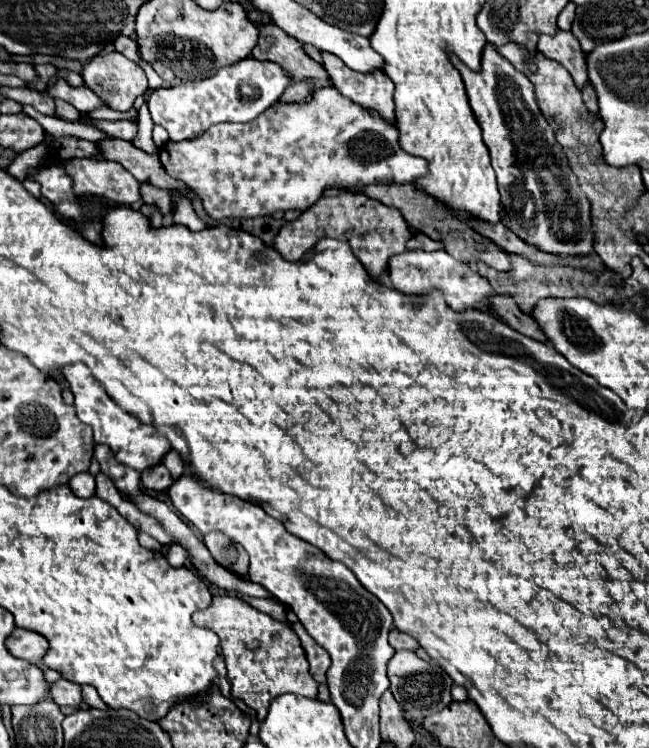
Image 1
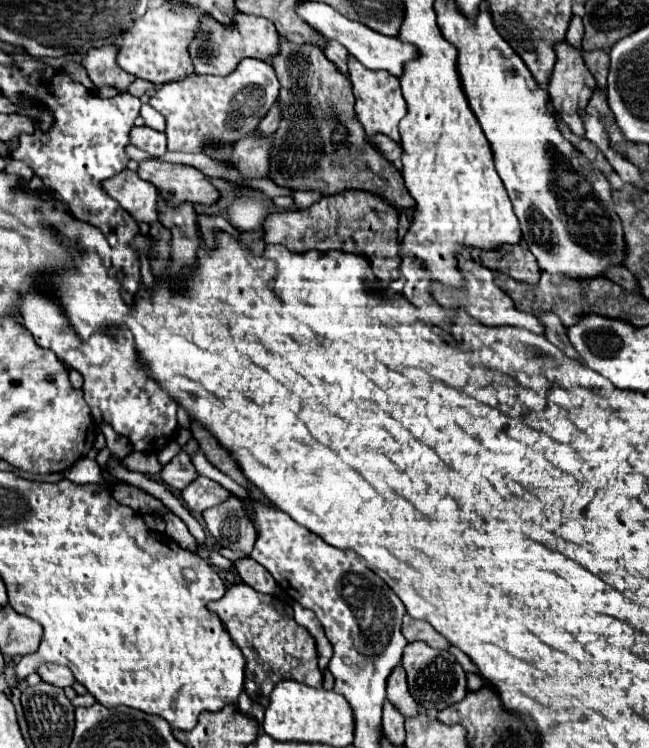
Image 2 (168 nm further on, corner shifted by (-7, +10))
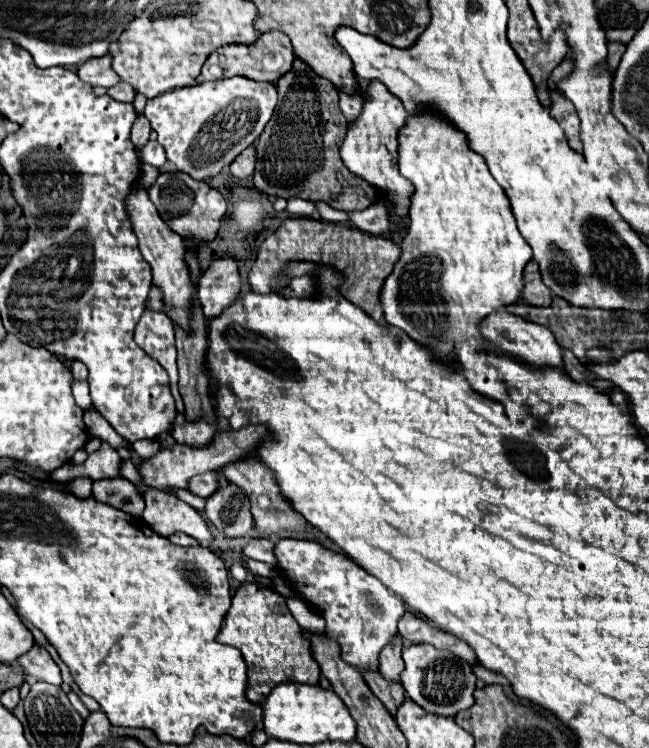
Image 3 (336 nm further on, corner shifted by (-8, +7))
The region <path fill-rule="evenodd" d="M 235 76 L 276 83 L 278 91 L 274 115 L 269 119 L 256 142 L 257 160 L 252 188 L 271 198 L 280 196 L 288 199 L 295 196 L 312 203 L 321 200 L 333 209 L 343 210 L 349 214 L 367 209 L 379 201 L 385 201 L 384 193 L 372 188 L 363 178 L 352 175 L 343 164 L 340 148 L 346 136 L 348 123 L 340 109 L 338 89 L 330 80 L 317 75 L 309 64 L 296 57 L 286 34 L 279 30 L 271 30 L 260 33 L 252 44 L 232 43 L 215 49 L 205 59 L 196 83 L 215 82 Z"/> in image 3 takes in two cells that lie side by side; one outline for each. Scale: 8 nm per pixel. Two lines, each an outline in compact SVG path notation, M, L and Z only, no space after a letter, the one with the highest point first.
M279 30L260 33L252 44L232 43L219 47L207 56L196 83L215 82L235 76L246 76L252 80L277 83L280 76L291 71L294 54L289 37Z
M296 57L291 71L287 71L285 74L280 76L279 81L276 83L276 87L278 91L278 102L275 107L274 115L272 115L272 118L269 119L269 122L266 124L266 128L264 128L263 133L261 133L261 136L259 136L258 142L256 142L257 160L256 168L252 178L252 188L269 195L271 198L280 196L282 198L288 199L295 196L312 203L321 200L322 202L329 204L329 206L333 207L333 209L336 208L339 211L343 210L349 214L367 209L372 205L377 204L379 201L385 201L384 193L378 189L372 188L372 186L369 185L366 180L363 180L363 178L352 175L352 172L348 171L347 166L343 164L340 156L340 148L344 142L344 136L346 136L348 123L345 115L343 115L343 112L341 112L338 89L335 87L335 85L330 80L327 80L327 78L317 75L317 73L311 69L309 64L304 63L303 60L300 60L299 57Z

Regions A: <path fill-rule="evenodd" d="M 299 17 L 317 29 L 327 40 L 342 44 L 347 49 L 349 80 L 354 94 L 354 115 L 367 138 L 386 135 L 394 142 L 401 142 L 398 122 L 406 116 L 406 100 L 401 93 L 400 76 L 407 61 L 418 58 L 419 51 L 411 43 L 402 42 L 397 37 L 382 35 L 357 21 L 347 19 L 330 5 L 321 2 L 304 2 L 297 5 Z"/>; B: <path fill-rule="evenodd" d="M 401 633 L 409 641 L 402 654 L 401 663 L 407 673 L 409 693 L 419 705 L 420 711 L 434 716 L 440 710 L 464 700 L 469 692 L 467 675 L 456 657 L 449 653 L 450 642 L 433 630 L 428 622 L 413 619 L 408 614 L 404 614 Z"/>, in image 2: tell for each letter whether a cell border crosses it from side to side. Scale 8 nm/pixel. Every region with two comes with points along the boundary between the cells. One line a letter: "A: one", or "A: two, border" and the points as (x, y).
A: two, border (349, 56), (352, 55), (370, 69), (385, 69), (398, 78)
B: two, border (409, 642), (423, 640), (434, 648), (447, 650)

